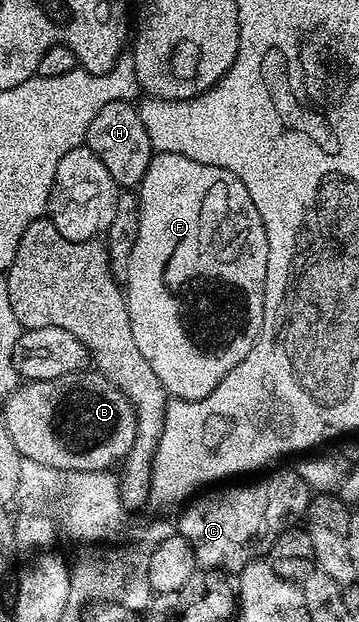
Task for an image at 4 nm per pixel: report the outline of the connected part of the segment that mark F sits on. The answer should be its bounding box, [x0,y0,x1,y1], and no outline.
[126,153,268,400]

